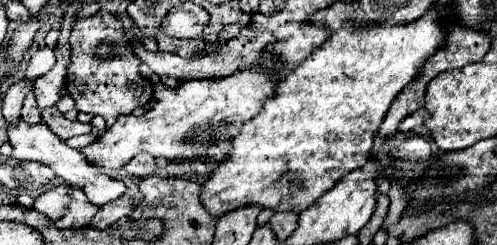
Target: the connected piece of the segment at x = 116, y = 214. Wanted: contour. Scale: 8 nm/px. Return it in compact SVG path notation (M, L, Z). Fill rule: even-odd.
M122 195L120 201L112 201L112 203L106 203L100 207L100 213L96 213L96 217L92 219L92 225L94 229L108 229L110 225L114 225L118 219L122 217L128 217L128 213L132 213L134 205L130 201L128 195Z

